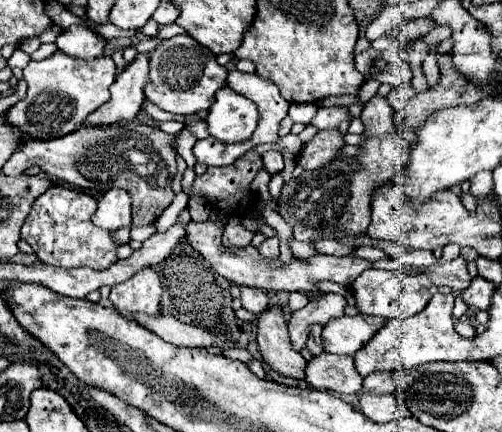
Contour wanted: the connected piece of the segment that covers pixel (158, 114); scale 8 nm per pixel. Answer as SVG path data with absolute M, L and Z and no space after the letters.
M145 99L142 109L144 109L148 115L150 115L154 120L164 122L177 120L179 122L185 123L185 117L182 115L174 115L172 113L161 110L156 105L152 104L150 101Z

